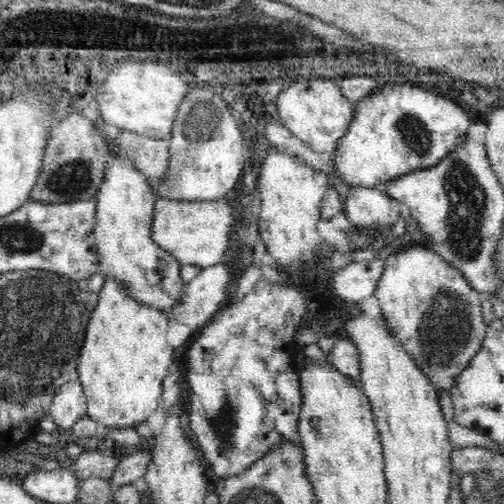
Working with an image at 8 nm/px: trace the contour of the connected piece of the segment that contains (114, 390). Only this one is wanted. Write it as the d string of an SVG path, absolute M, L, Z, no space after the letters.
M105 275L97 304L86 324L85 340L77 366L84 389L87 416L106 428L134 427L158 408L162 380L176 350L168 344L168 317L155 306L136 300L118 279Z

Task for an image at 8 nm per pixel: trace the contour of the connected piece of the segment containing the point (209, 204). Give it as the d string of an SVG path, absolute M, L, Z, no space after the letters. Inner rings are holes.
M155 194L151 238L155 246L172 255L181 266L212 267L222 263L228 252L234 216L234 210L225 197L214 201L188 201Z

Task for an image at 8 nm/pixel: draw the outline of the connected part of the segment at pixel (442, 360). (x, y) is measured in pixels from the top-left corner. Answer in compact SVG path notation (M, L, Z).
M432 246L398 247L395 253L384 258L384 271L375 290L381 314L394 332L396 340L408 351L423 373L429 376L436 389L450 391L454 376L468 366L468 360L480 350L487 324L482 320L479 291L472 288L464 273L452 267Z

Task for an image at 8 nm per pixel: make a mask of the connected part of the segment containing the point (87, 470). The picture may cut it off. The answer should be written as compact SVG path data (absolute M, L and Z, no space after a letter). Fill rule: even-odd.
M83 451L76 459L72 460L72 464L68 469L72 469L72 473L82 480L88 476L94 476L102 479L110 478L114 474L114 468L119 460L116 454L110 451Z

